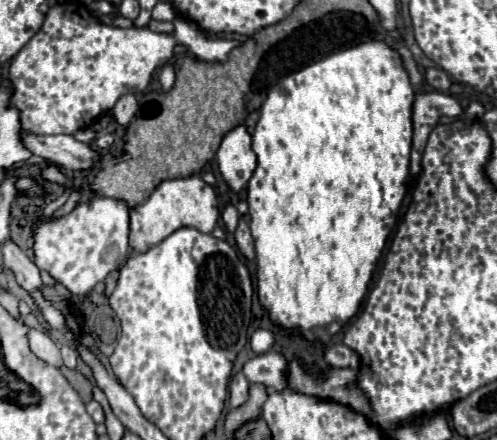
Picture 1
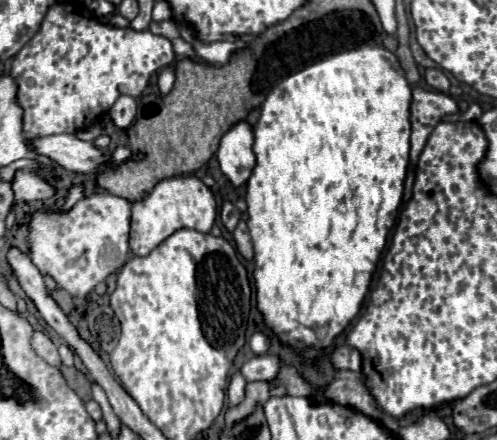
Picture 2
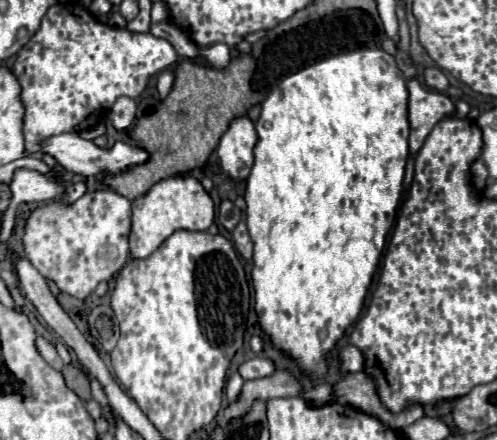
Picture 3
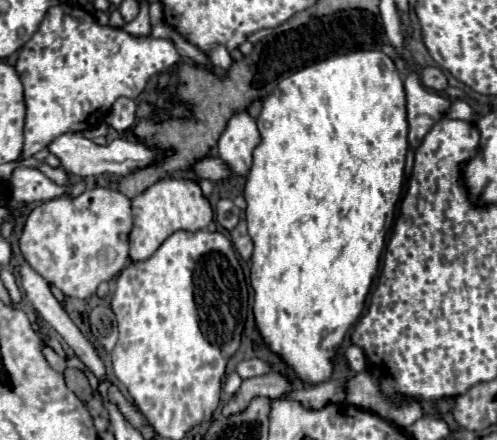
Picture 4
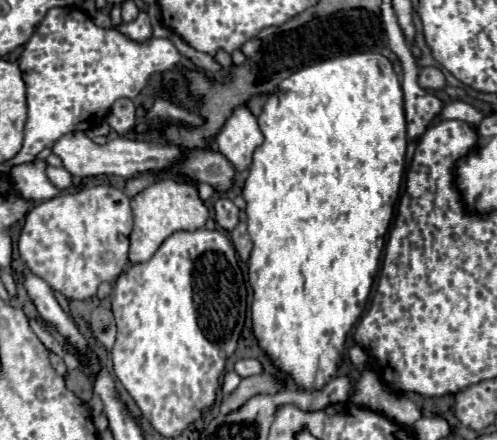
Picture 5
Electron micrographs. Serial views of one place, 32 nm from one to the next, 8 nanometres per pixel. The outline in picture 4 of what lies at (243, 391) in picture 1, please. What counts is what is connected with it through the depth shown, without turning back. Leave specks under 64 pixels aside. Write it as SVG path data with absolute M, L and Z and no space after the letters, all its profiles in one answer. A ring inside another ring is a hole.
M236 372L228 374L226 376L226 382L224 382L224 396L226 398L232 398L240 390L240 384L242 384L242 378Z

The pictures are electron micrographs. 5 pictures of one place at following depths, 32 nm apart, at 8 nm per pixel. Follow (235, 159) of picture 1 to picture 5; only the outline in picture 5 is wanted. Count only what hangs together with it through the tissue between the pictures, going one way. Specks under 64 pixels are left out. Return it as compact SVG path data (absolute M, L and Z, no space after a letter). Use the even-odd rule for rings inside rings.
M240 106L226 120L222 132L216 138L218 152L226 156L238 172L248 170L252 164L252 152L262 144L262 132L248 106Z

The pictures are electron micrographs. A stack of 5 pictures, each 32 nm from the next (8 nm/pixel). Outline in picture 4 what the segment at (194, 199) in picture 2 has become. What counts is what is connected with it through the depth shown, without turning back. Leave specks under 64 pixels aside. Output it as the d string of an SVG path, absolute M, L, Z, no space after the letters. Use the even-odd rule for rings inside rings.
M164 178L152 184L146 192L132 200L132 216L134 228L130 232L130 258L132 260L146 260L150 258L158 246L176 230L204 230L214 214L210 200L202 194L202 188L192 178Z

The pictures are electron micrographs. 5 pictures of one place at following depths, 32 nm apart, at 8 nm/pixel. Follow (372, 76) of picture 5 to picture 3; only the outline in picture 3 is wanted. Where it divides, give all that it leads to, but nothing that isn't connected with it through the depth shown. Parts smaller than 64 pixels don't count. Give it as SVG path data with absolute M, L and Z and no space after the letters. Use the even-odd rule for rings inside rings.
M358 48L344 54L330 56L326 60L320 60L284 78L262 102L262 114L256 122L256 134L258 142L254 146L254 166L246 180L246 224L248 232L254 242L254 270L252 270L252 284L256 290L256 312L260 318L260 326L266 334L270 334L272 342L288 352L292 358L296 358L298 366L304 372L310 372L312 376L320 378L326 374L326 354L334 344L342 338L342 347L349 344L349 335L342 334L346 328L358 318L364 298L368 292L368 286L372 282L372 276L376 272L376 266L380 262L386 236L396 220L396 210L402 198L404 190L404 170L408 162L408 86L402 78L394 56L384 52L382 48Z

